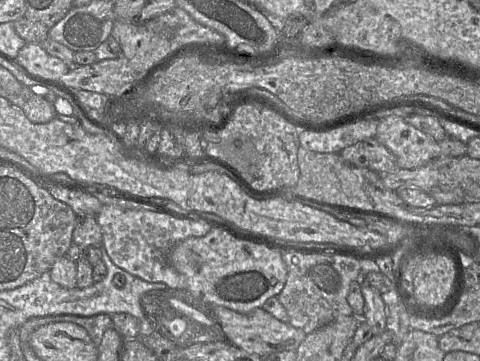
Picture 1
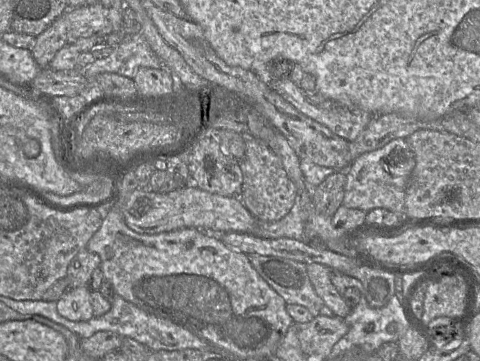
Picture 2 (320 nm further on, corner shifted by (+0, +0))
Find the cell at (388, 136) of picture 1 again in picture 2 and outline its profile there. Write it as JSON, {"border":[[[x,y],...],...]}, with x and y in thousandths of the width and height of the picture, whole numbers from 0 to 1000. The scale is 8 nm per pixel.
{"border":[[[844,382],[819,385],[790,413],[752,427],[721,468],[713,568],[763,587],[800,576],[840,590],[846,512],[865,452],[863,424]]]}

